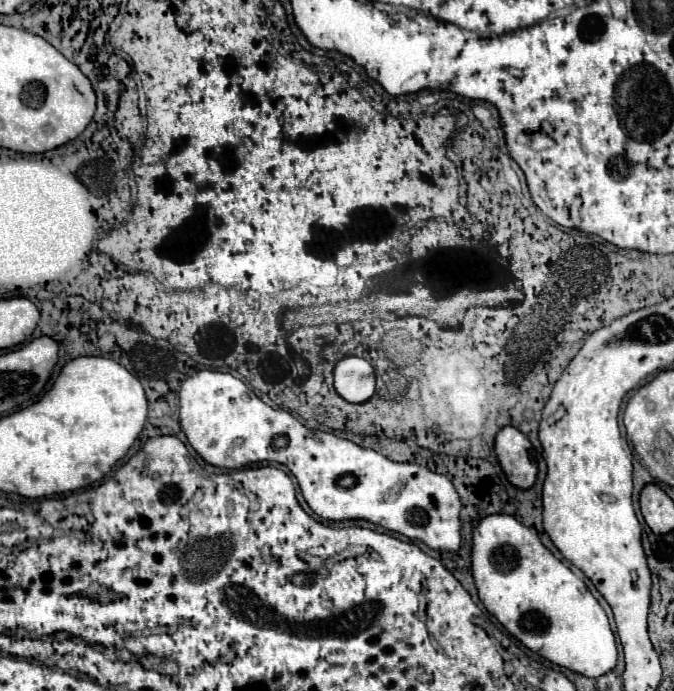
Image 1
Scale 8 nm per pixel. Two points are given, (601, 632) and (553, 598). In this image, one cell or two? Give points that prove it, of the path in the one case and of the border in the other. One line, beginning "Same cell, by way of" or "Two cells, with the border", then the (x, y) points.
Same cell, by way of (577, 613)

